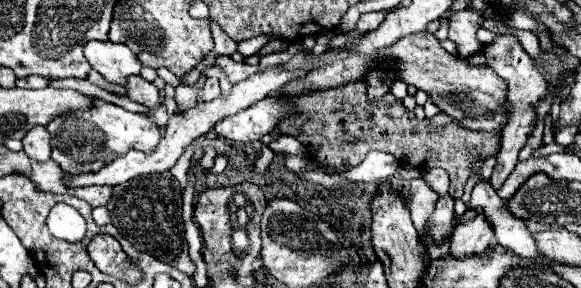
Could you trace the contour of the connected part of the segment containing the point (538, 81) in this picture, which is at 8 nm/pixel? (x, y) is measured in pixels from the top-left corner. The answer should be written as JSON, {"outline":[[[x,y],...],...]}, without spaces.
{"outline":[[[513,32],[495,34],[493,42],[483,46],[483,52],[485,52],[487,64],[509,84],[509,96],[507,96],[509,116],[507,116],[507,124],[501,130],[501,150],[497,154],[497,164],[495,164],[491,180],[489,180],[493,184],[493,188],[499,190],[503,186],[503,182],[507,180],[507,176],[513,172],[519,150],[527,144],[529,136],[535,130],[535,122],[537,122],[535,106],[543,100],[543,96],[547,92],[547,80],[545,80],[545,72],[535,66],[533,58],[525,52],[525,48],[521,46],[519,38]]]}

